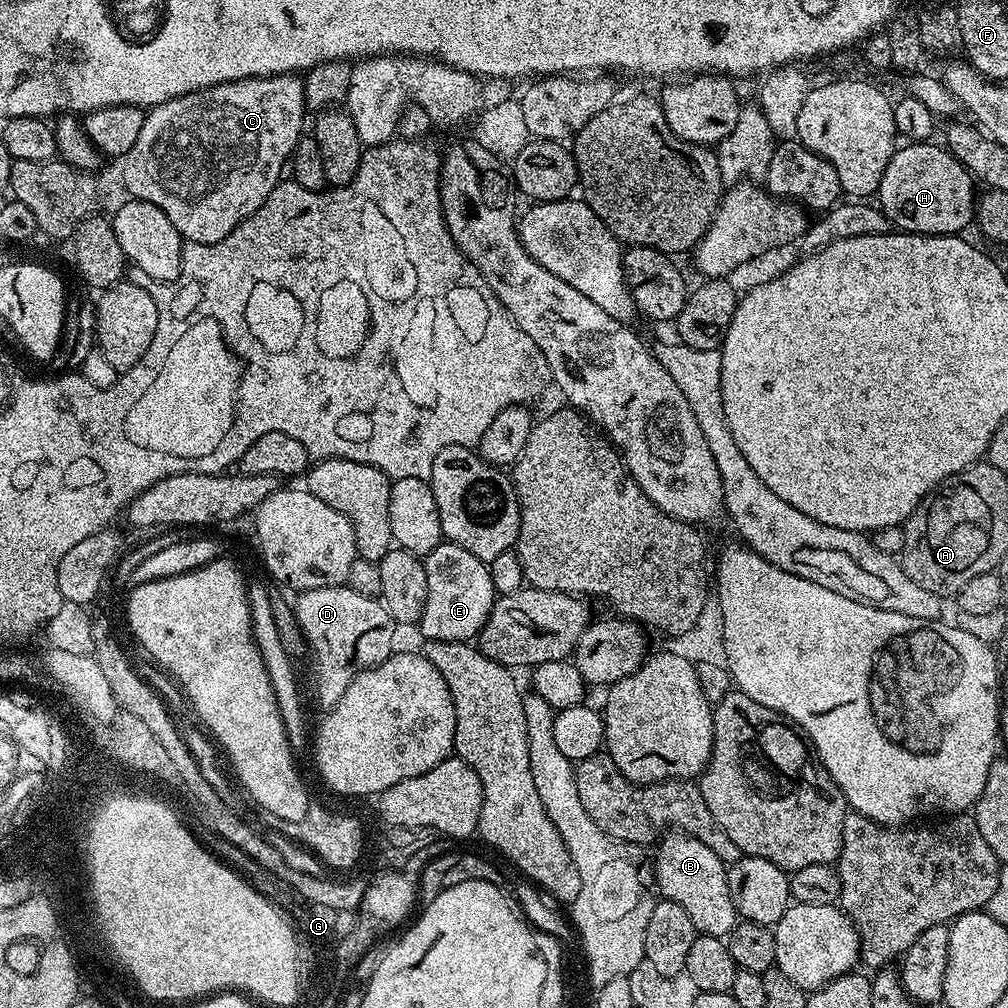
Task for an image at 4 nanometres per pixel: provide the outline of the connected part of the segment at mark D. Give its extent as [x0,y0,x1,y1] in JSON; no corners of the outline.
[294,586,398,710]

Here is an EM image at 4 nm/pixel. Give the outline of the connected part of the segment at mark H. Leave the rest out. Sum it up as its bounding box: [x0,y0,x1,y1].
[878,142,978,236]

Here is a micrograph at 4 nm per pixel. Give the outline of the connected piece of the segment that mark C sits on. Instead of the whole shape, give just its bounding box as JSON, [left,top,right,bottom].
[123,74,306,244]

